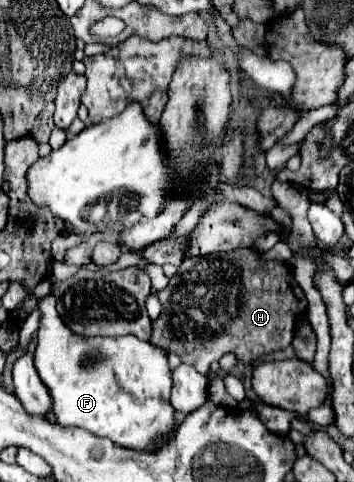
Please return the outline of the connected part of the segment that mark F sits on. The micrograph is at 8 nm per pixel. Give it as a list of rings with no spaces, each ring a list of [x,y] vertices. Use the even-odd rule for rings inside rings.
[[[49,293],[39,301],[39,331],[35,347],[35,369],[41,381],[49,387],[53,397],[53,413],[63,427],[81,427],[99,437],[109,437],[121,447],[147,451],[155,447],[157,437],[169,437],[175,431],[175,409],[171,407],[171,369],[163,347],[141,341],[135,335],[115,337],[81,337],[71,333],[55,311],[55,297]],[[85,357],[93,357],[93,363],[85,363]]]

